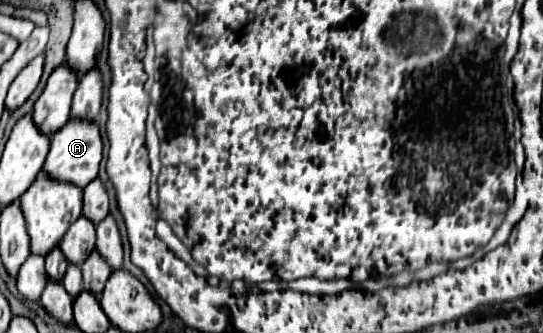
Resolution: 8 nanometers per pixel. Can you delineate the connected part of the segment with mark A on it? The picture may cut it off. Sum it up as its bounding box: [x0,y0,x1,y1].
[41,119,103,189]

